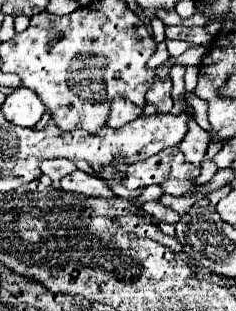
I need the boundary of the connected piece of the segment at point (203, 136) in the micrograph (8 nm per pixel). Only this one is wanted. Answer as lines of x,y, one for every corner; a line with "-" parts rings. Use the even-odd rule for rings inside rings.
186,107
184,113
190,113
190,125
188,125
188,133
186,137
180,141
180,151
184,153
186,161
192,165
200,165
202,157
206,155
206,147
210,143
208,133
194,121
194,111
192,107

